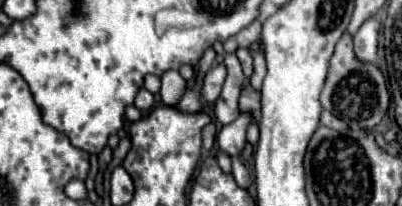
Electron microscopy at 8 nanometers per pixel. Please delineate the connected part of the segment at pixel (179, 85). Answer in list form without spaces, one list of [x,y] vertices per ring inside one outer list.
[[[167,70],[161,76],[161,100],[169,106],[177,104],[177,98],[181,98],[185,90],[185,80],[181,78],[181,74],[177,70]]]

